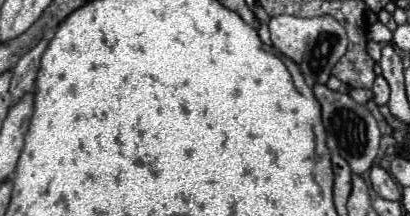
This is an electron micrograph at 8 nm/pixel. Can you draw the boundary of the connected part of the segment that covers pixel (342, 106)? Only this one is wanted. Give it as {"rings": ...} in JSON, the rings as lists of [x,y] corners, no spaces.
{"rings":[[[314,84],[314,96],[318,98],[322,106],[322,120],[324,120],[324,128],[328,136],[326,144],[330,152],[340,154],[350,164],[354,174],[364,174],[366,170],[370,170],[380,146],[380,130],[370,110],[364,104],[354,102],[348,94],[334,92],[326,88],[324,84]]]}

